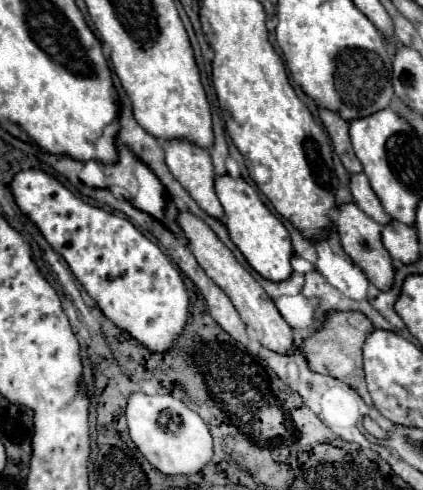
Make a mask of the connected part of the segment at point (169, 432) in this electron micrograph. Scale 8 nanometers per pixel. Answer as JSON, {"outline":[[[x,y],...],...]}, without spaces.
{"outline":[[[135,392],[125,408],[129,436],[137,450],[163,474],[195,474],[213,456],[213,440],[207,424],[197,412],[187,408],[171,394],[143,394]]]}

